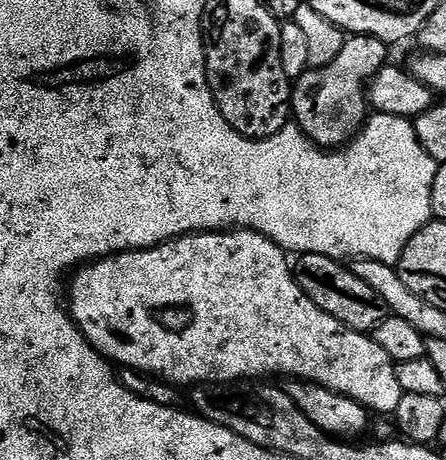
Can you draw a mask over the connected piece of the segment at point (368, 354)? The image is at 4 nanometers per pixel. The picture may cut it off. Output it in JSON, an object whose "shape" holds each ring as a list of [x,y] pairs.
{"shape":[[[233,229],[231,231],[209,231],[206,233],[189,233],[187,237],[174,237],[170,241],[164,241],[160,245],[156,245],[153,249],[130,249],[126,253],[113,253],[111,257],[102,257],[91,263],[85,264],[83,267],[77,268],[71,274],[72,290],[67,290],[66,305],[72,314],[72,318],[76,320],[76,325],[86,335],[86,339],[91,343],[97,351],[109,362],[115,363],[117,366],[126,369],[137,369],[138,371],[146,371],[152,377],[158,377],[162,381],[167,381],[170,385],[177,387],[195,387],[198,385],[207,385],[209,383],[227,383],[230,381],[246,381],[249,379],[280,379],[276,377],[284,377],[283,379],[295,379],[298,381],[313,381],[322,387],[326,387],[330,391],[338,391],[342,395],[346,395],[350,399],[354,399],[358,403],[362,403],[373,414],[388,413],[395,414],[398,403],[404,397],[402,387],[398,387],[398,375],[396,374],[397,362],[390,359],[390,355],[386,355],[386,351],[382,351],[382,347],[378,347],[378,343],[374,343],[374,339],[368,333],[359,333],[356,329],[347,329],[338,319],[334,319],[334,315],[326,315],[326,311],[322,311],[322,307],[318,307],[311,301],[302,291],[302,287],[298,287],[296,282],[296,274],[293,266],[290,264],[290,257],[285,250],[276,245],[266,235],[255,233],[252,229]]]}

